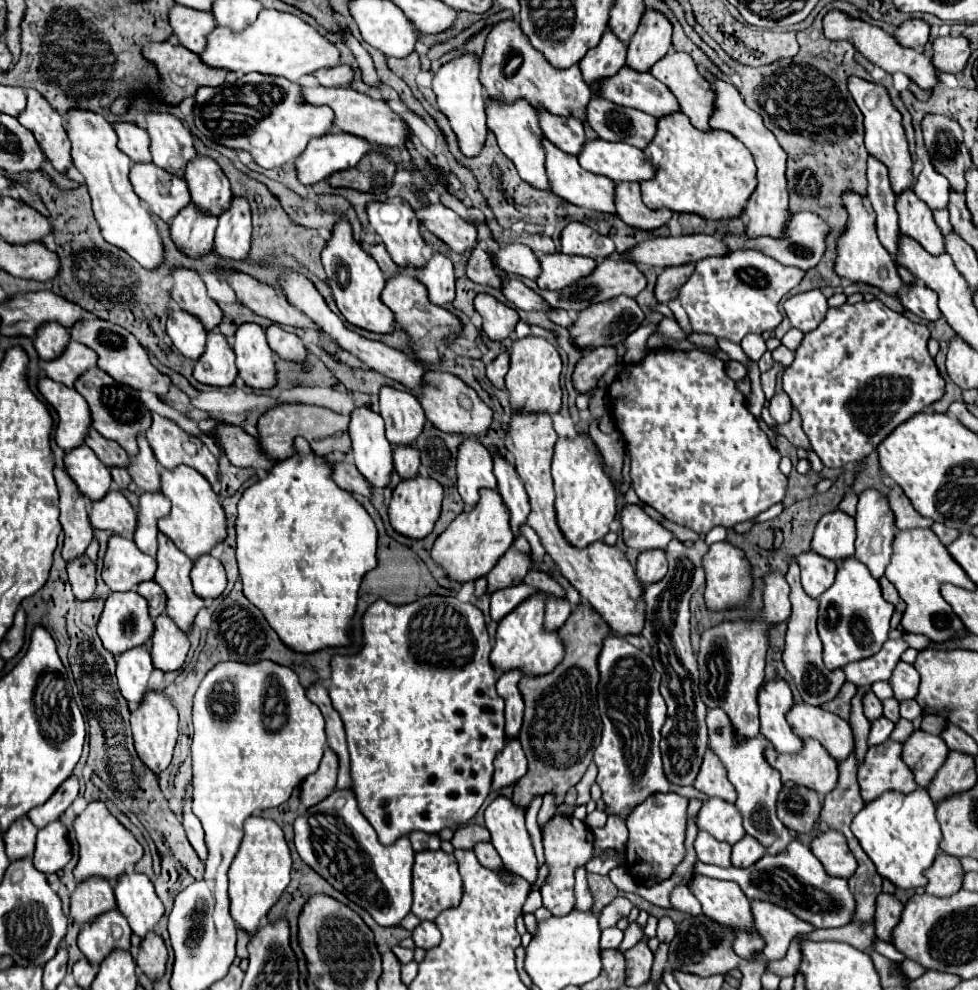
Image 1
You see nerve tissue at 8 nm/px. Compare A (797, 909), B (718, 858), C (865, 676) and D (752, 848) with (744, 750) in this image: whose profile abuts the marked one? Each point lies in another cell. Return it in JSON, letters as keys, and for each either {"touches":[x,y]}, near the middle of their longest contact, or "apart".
{"A":{"touches":[781,850]},"B":"apart","C":"apart","D":{"touches":[758,840]}}

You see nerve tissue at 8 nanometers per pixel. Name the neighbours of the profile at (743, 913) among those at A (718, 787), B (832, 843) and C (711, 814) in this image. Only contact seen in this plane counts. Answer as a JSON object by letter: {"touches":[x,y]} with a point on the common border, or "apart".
{"A":"apart","B":"apart","C":"apart"}

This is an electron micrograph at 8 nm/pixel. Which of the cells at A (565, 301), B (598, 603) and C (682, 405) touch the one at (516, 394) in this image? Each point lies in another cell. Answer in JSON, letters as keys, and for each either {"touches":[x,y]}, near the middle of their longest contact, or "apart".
{"A":"apart","B":{"touches":[531,414]},"C":"apart"}

